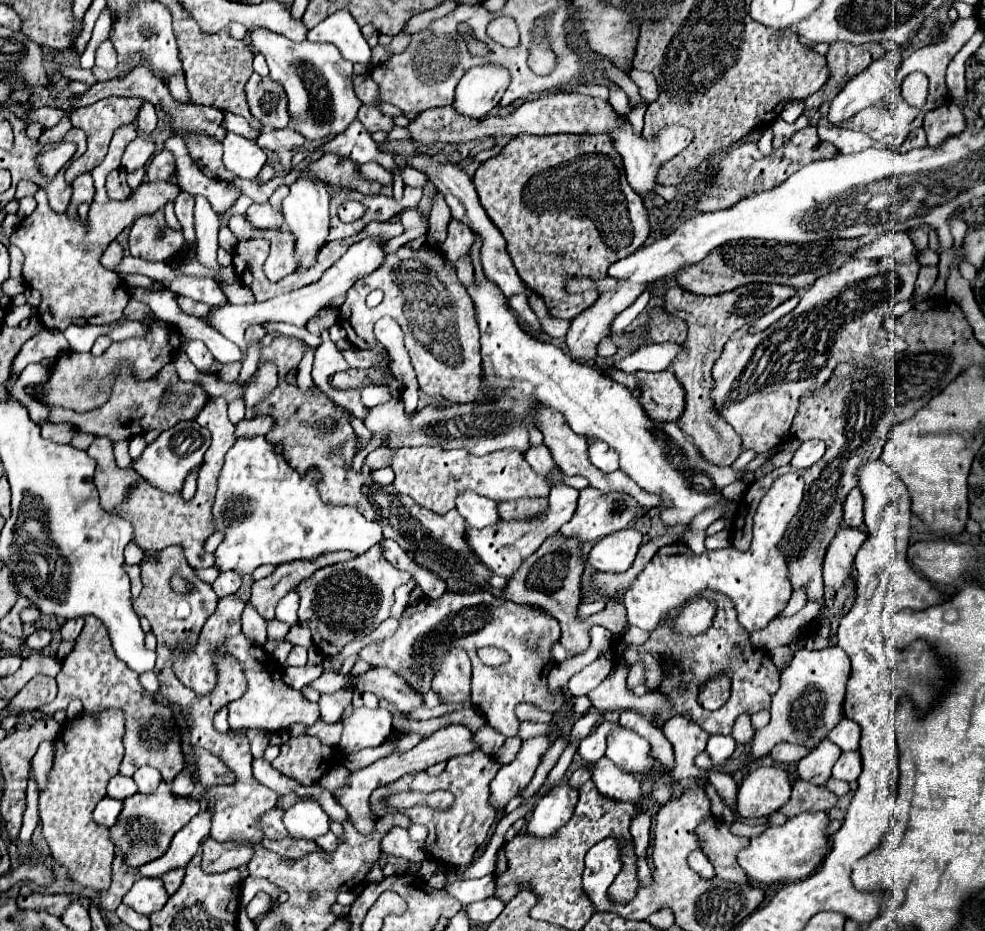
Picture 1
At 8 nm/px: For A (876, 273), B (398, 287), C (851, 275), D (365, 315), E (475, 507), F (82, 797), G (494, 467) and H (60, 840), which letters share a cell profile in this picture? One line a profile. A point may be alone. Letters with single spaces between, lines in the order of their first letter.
A C
B D
E
F H
G

